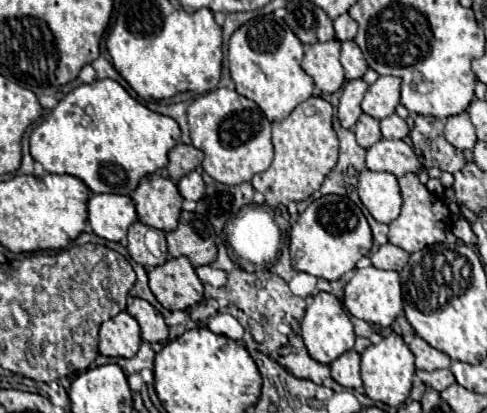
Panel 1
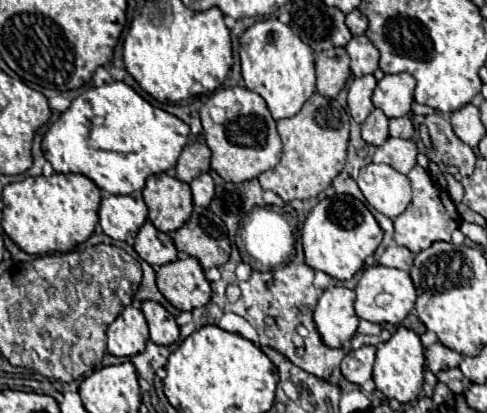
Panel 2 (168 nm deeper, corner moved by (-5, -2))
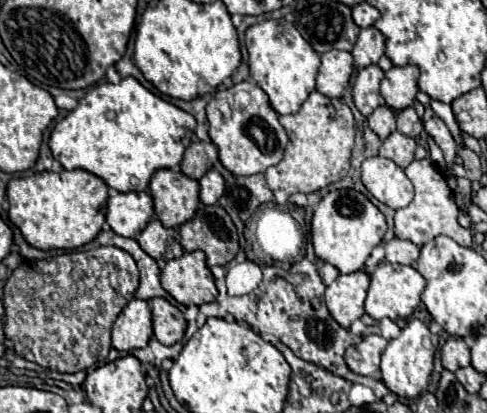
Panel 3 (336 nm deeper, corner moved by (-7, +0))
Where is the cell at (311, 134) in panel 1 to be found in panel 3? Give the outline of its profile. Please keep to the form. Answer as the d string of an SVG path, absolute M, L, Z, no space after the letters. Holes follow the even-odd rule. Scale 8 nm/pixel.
M313 91L301 109L293 115L279 117L289 135L283 159L265 171L269 189L283 189L285 193L313 193L349 173L349 157L355 141L355 121L351 109L341 99L329 99Z

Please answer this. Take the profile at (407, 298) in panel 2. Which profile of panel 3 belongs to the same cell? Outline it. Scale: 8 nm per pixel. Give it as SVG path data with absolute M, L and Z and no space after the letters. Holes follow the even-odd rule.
M381 263L375 273L371 275L371 285L365 299L365 313L373 317L375 321L389 317L391 321L403 317L407 319L415 307L419 305L419 297L425 289L425 279L419 275L417 269L407 265L395 265L395 263Z

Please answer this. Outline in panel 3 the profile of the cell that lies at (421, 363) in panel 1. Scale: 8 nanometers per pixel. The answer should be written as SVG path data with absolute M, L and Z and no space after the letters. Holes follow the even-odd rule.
M447 339L441 347L441 363L447 371L457 371L469 365L469 347L463 339Z

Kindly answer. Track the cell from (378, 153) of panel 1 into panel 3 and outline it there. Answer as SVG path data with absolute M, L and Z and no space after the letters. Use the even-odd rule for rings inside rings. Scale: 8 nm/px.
M391 133L383 141L383 145L379 149L379 155L395 161L401 169L405 169L415 157L415 141L411 137L401 135L401 133Z

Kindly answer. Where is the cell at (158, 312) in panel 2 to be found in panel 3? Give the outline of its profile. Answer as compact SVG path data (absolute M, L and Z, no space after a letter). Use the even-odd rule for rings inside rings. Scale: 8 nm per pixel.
M149 299L147 301L153 313L153 331L159 343L173 345L183 339L183 333L187 329L187 321L183 313L171 305L167 299Z

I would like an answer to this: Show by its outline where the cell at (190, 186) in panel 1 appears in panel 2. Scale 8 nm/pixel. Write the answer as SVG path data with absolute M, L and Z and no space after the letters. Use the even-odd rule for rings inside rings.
M201 173L199 177L195 177L191 181L191 191L193 191L193 203L195 207L207 207L213 199L215 193L215 185L209 173Z

